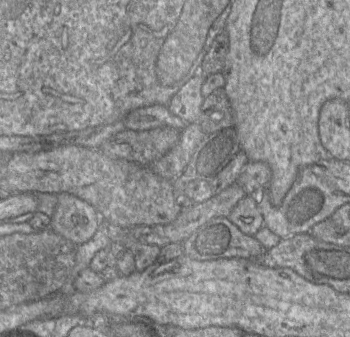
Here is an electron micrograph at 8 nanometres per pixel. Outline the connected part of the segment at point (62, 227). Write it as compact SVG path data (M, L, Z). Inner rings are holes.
M70 193L57 194L57 206L50 217L50 228L76 245L87 242L100 225L97 210Z

